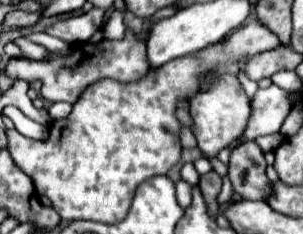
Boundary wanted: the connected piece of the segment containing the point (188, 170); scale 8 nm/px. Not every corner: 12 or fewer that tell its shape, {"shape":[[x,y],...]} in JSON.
{"shape":[[185,163],[180,176],[192,186],[200,181],[193,163]]}

